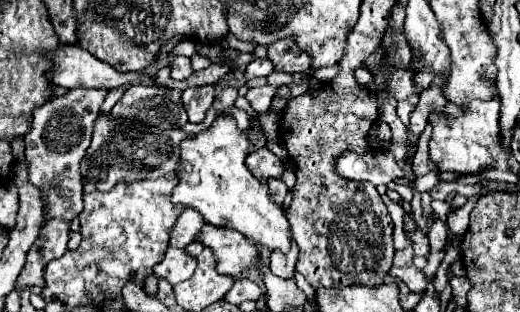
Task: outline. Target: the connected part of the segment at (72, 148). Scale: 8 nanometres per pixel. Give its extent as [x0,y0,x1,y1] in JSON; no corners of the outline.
[16,90,106,290]

